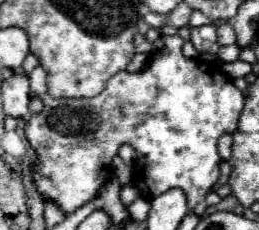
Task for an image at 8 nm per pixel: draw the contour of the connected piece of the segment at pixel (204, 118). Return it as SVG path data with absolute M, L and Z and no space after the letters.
M179 35L163 37L165 45L161 51L151 55L151 61L139 73L119 71L113 75L103 93L91 99L53 99L47 93L45 69L37 65L29 73L31 91L45 103L45 109L29 119L25 135L31 147L37 151L37 161L33 163L33 179L39 193L45 199L53 199L65 213L73 213L81 205L89 203L105 183L101 167L107 167L117 153L121 143L129 143L137 151L135 163L135 187L143 197L157 197L167 189L179 187L187 193L187 205L195 209L197 203L205 199L211 187L219 179L221 157L217 153L217 139L225 133L233 135L243 111L243 93L235 89L229 75L221 71L217 63L207 63L201 59L185 59L181 47L183 39Z

